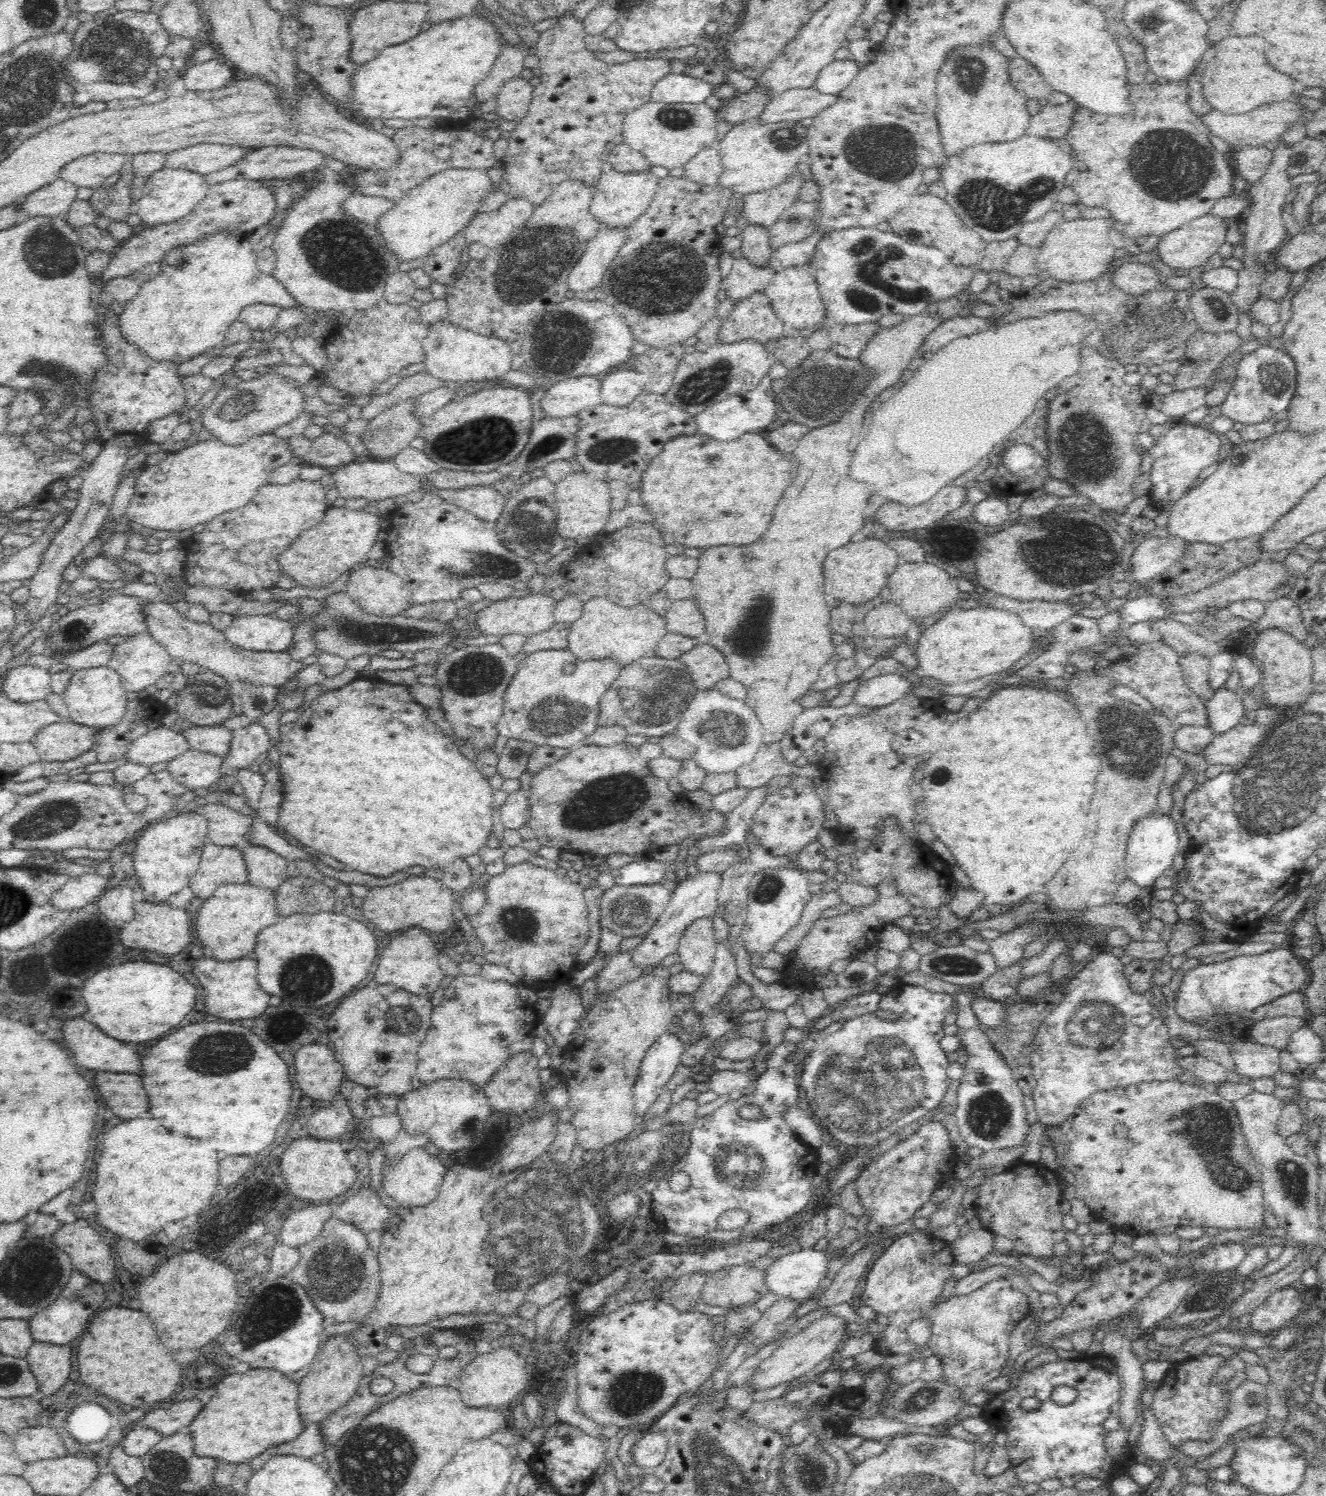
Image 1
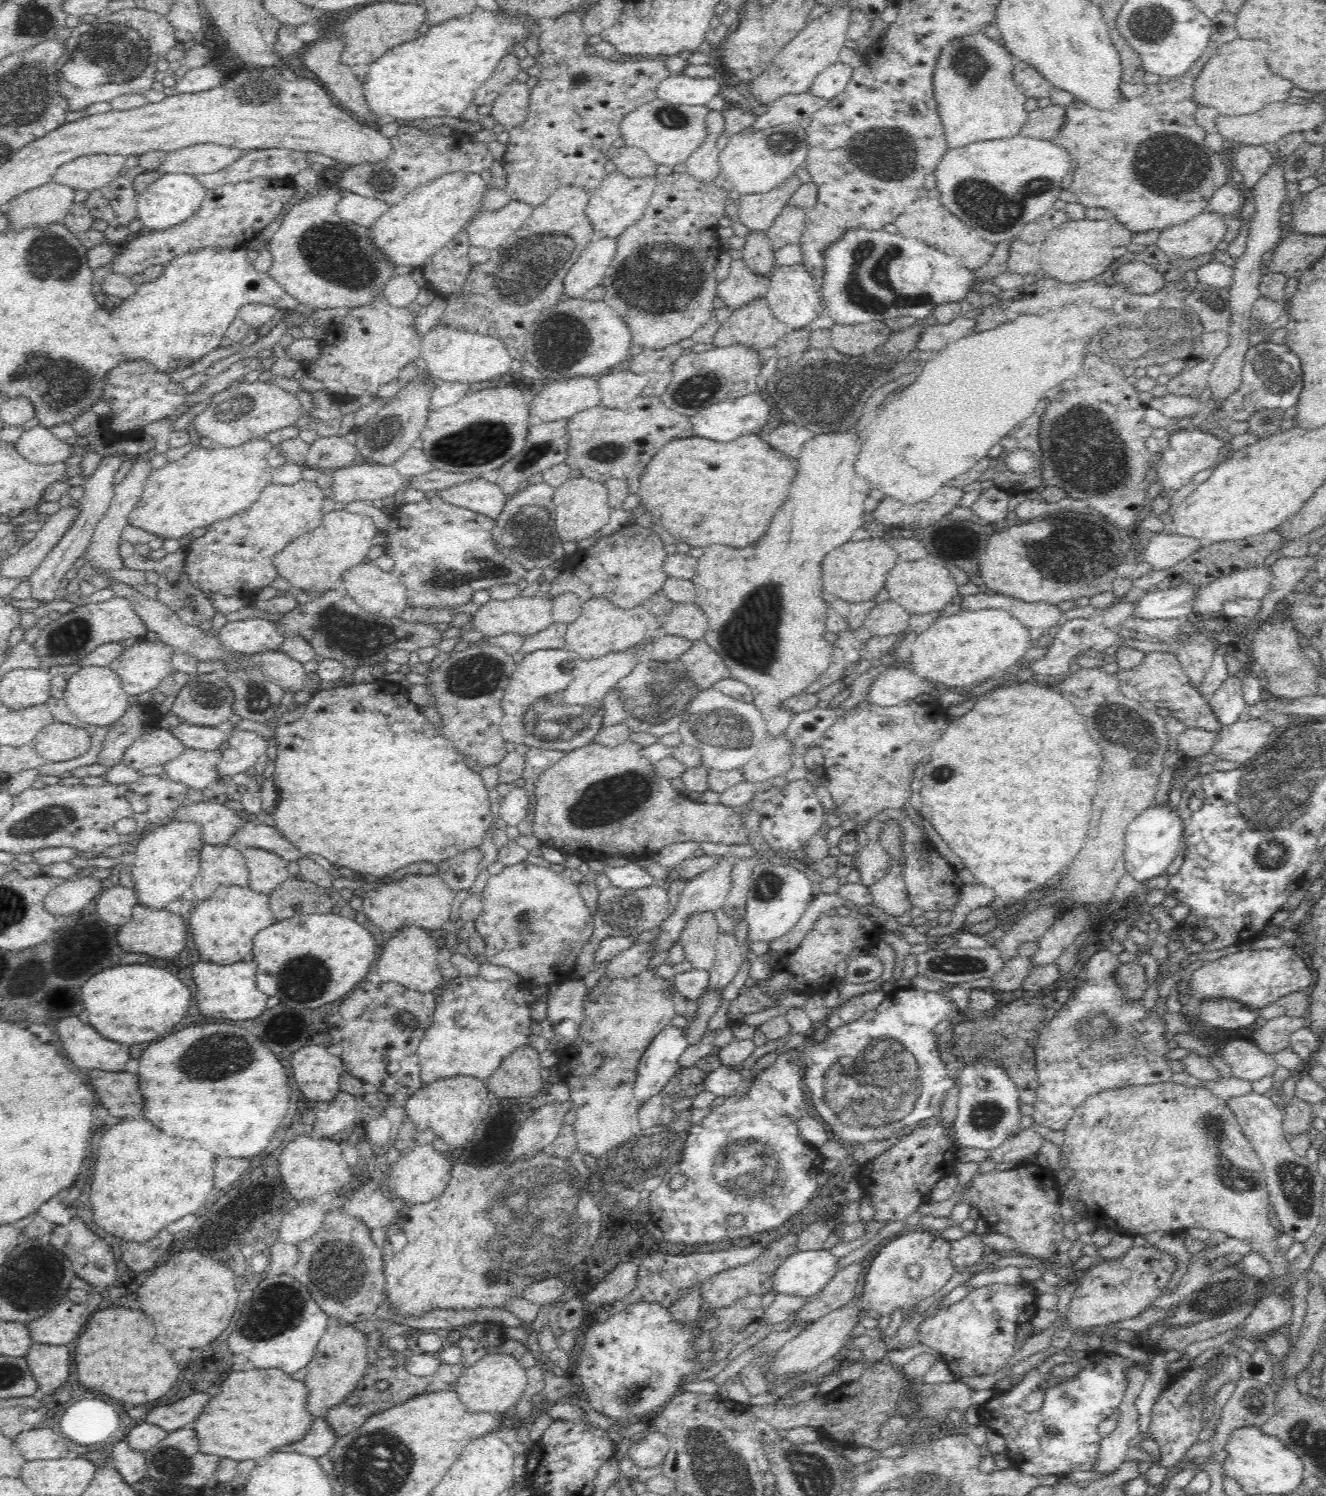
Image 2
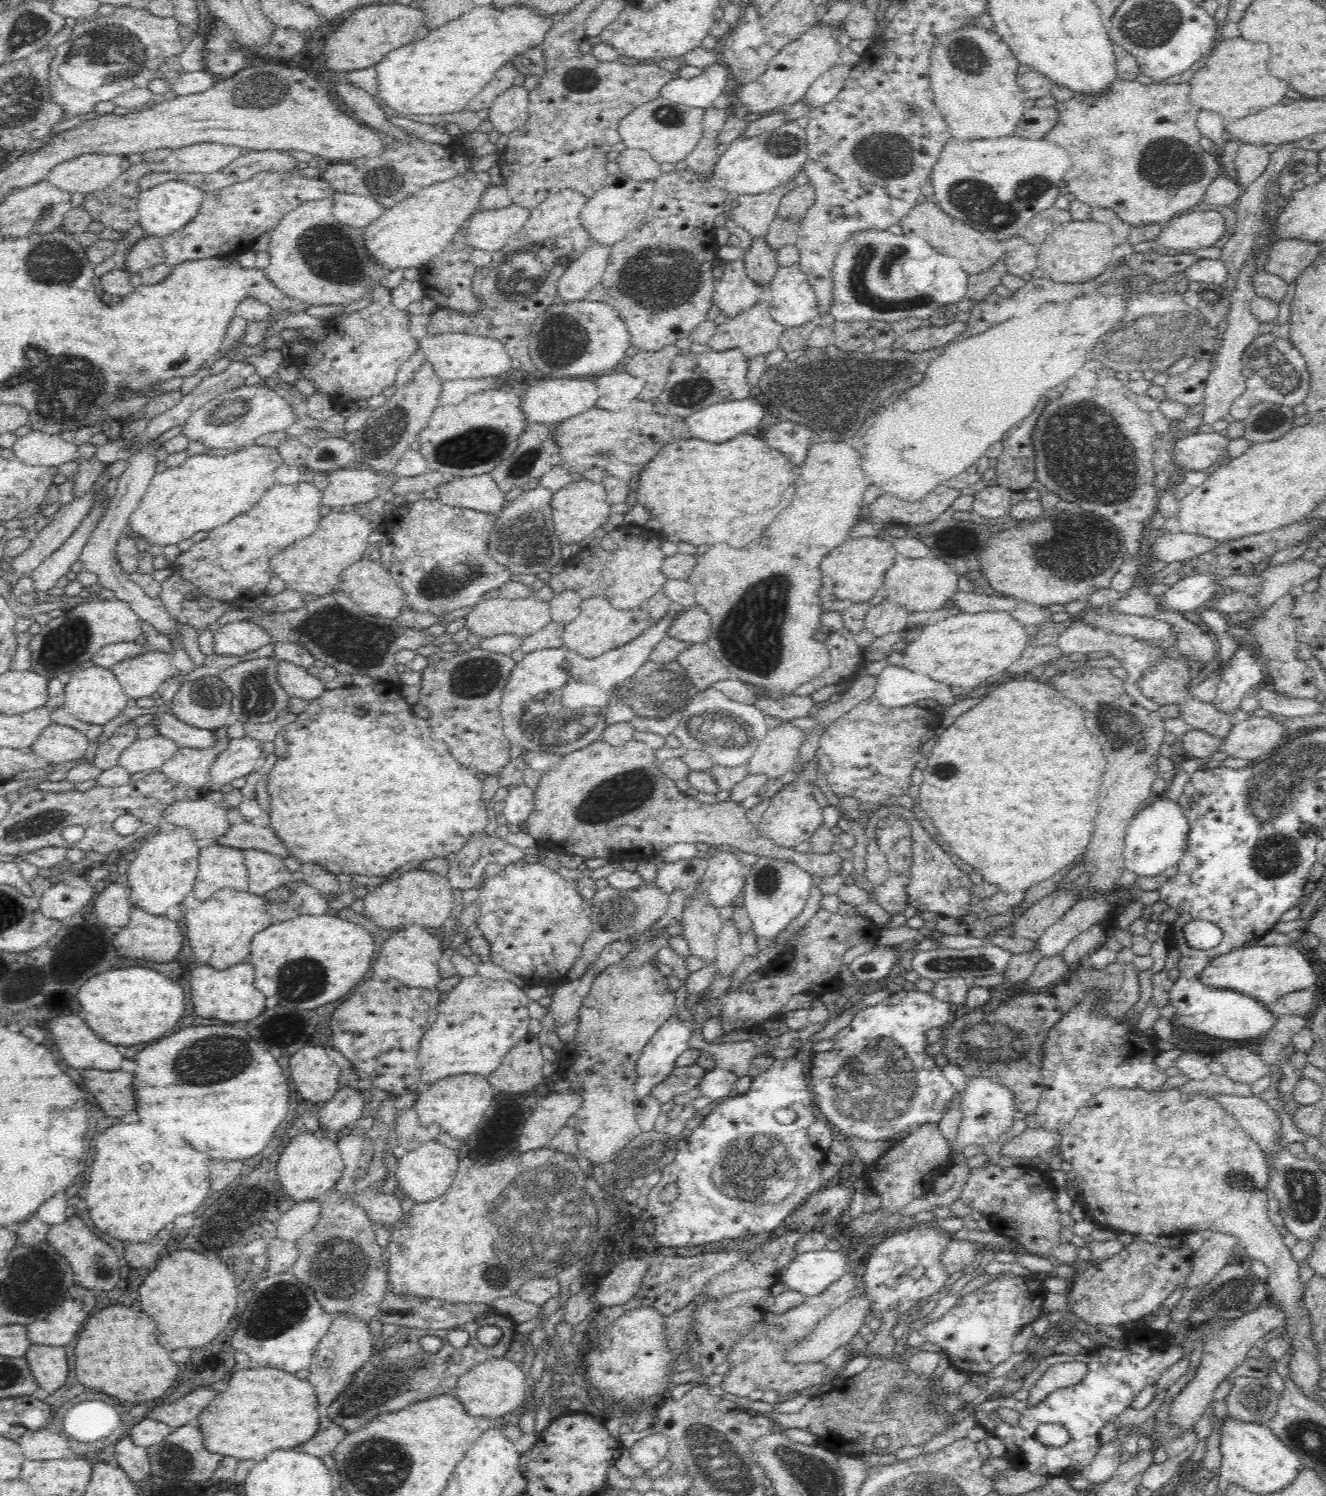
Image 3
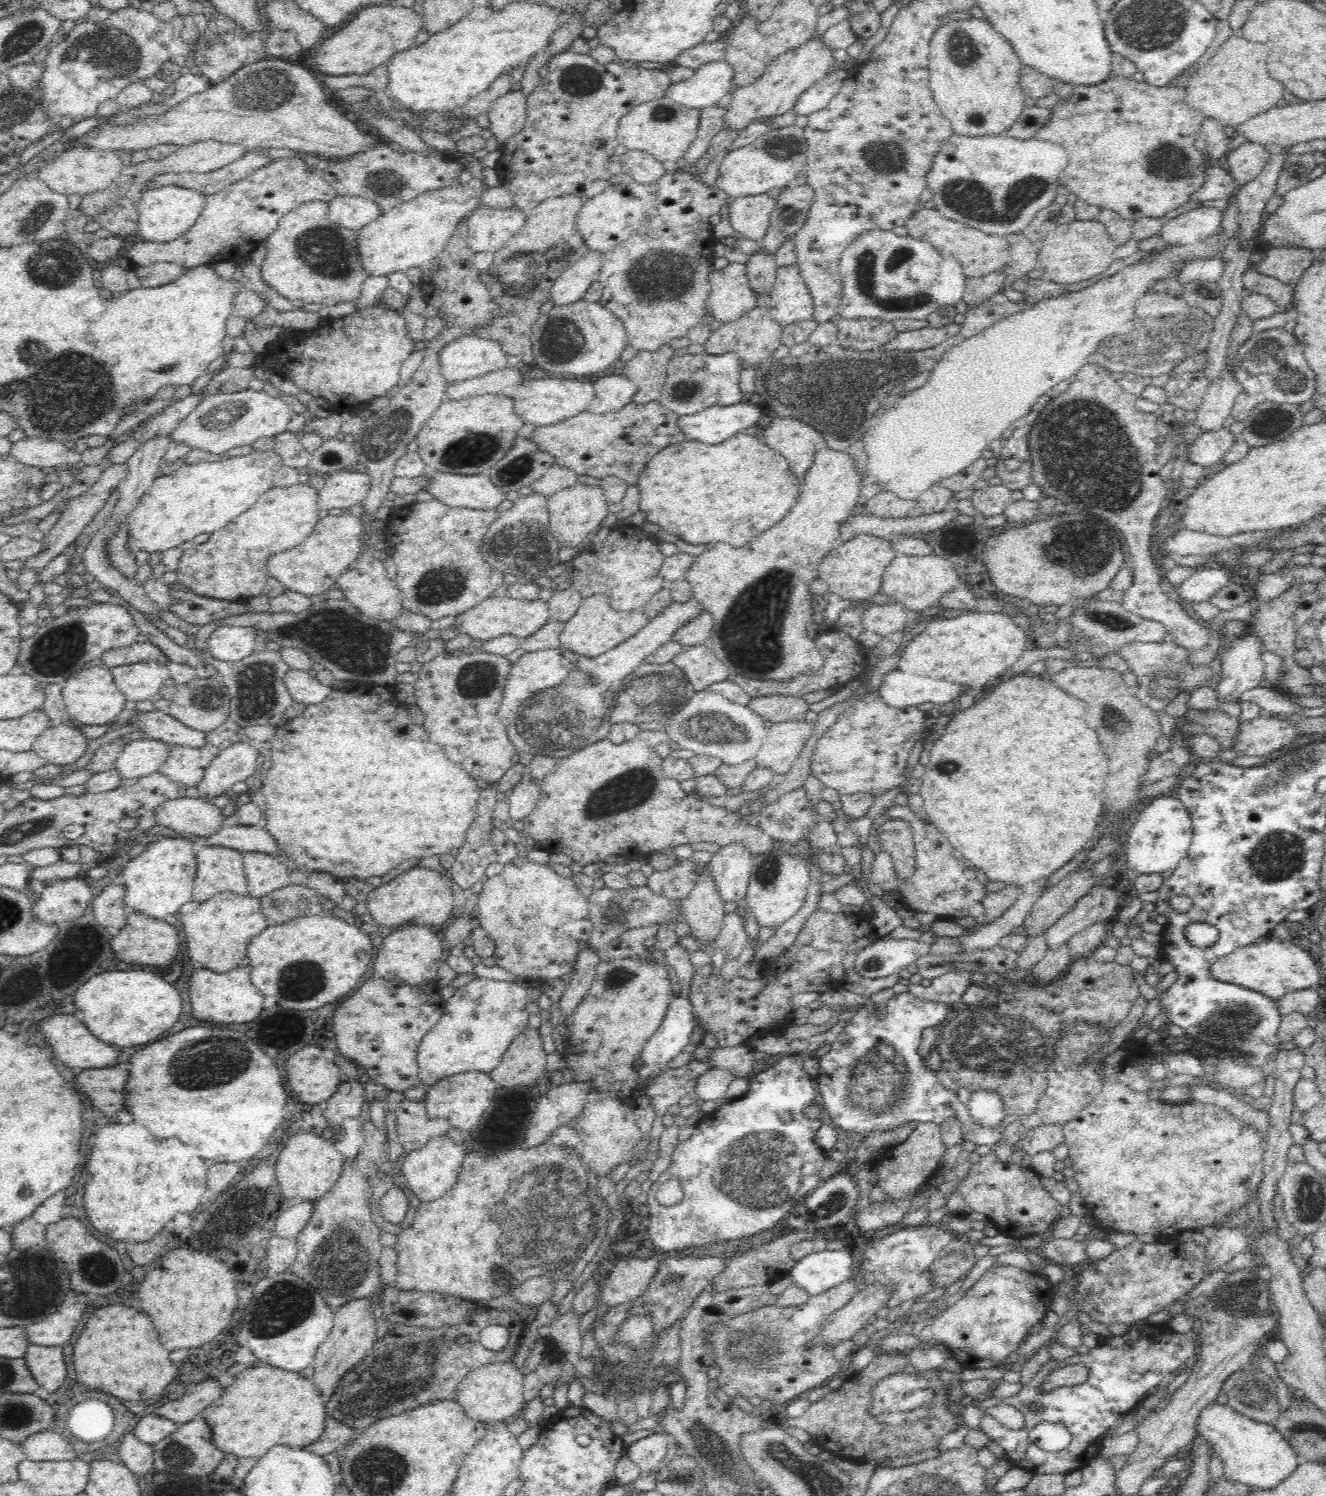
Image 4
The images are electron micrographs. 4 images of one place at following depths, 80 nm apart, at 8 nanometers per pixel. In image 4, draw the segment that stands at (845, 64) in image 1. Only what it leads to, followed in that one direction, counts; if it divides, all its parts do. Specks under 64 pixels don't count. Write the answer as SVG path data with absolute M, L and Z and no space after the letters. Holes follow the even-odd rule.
M843 69L831 70L814 86L804 90L798 96L793 110L797 115L802 114L804 116L822 110L840 92L840 88L842 88L842 84L848 75L849 73Z

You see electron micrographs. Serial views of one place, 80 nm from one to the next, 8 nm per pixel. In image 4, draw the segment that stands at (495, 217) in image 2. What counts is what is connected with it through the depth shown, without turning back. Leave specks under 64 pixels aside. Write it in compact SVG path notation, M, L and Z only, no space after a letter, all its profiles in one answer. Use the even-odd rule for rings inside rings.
M481 205L467 218L468 247L475 253L495 253L522 231L527 213L515 207L498 209Z

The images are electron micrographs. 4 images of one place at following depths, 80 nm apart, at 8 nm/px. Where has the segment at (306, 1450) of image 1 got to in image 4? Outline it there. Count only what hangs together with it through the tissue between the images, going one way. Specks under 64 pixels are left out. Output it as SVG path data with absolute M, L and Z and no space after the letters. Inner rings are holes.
M327 1416L325 1418L324 1434L320 1436L320 1440L302 1448L320 1456L330 1454L330 1452L335 1453L343 1444L352 1440L356 1434L360 1434L362 1431L362 1429L352 1428L347 1424L338 1422L331 1416Z

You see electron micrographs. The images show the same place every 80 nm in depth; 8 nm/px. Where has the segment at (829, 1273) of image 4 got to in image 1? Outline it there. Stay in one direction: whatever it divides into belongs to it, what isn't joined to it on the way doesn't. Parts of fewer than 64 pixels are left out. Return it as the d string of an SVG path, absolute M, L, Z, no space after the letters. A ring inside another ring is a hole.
M802 1249L784 1255L767 1270L770 1291L778 1297L801 1300L819 1288L826 1277L830 1257L815 1249Z

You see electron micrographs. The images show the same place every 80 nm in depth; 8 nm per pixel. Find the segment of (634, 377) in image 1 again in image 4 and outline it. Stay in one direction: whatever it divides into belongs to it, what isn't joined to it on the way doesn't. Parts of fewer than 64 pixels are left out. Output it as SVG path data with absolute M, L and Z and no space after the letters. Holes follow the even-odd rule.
M624 374L600 377L593 383L593 387L595 397L586 411L598 414L618 412L638 392L638 386Z

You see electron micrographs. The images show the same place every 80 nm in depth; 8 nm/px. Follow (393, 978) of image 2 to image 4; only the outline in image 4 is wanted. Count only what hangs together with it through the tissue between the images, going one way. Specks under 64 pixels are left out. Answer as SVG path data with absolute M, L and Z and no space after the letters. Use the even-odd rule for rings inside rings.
M404 925L404 930L398 930L384 938L384 944L380 948L380 954L376 955L374 960L375 978L390 980L400 978L406 984L412 986L422 983L436 983L436 974L438 974L439 964L442 960L442 940L438 934L434 934L426 925Z

